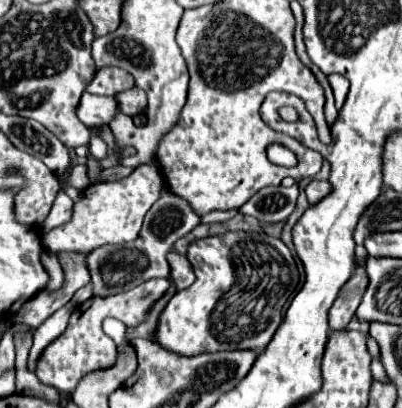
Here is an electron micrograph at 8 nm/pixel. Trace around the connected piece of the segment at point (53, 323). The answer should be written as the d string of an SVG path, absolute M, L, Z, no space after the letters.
M65 305L63 309L53 313L43 325L39 325L39 329L35 329L35 347L31 347L31 355L29 355L31 371L35 371L35 363L37 363L39 355L43 353L43 349L65 331L69 315L71 315L71 309L69 309L69 305Z

